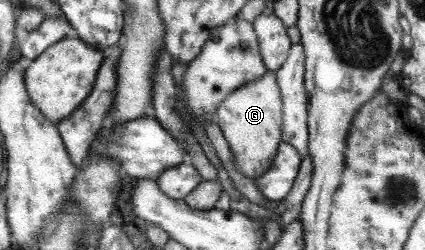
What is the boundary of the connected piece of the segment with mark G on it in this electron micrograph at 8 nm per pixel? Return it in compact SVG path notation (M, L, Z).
M268 72L261 80L236 89L220 103L215 117L224 138L228 140L236 168L258 185L258 177L275 163L280 142L283 141L283 98L274 73Z

